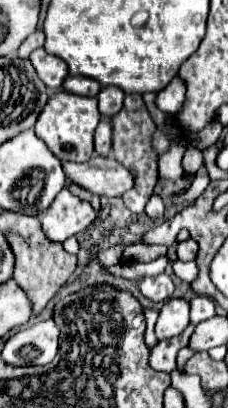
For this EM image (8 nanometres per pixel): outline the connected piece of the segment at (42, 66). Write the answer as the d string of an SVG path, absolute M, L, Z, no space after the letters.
M38 48L30 54L30 62L38 78L46 84L48 90L60 90L64 78L68 76L68 64L62 58L48 54L44 48Z

